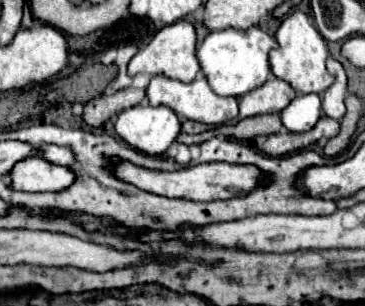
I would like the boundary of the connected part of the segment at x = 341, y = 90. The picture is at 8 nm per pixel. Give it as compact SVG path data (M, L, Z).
M333 57L327 59L327 71L335 77L335 83L323 93L321 105L323 105L323 113L327 117L333 119L341 119L345 115L345 97L347 97L347 73L343 69L343 65L339 61L335 61Z

